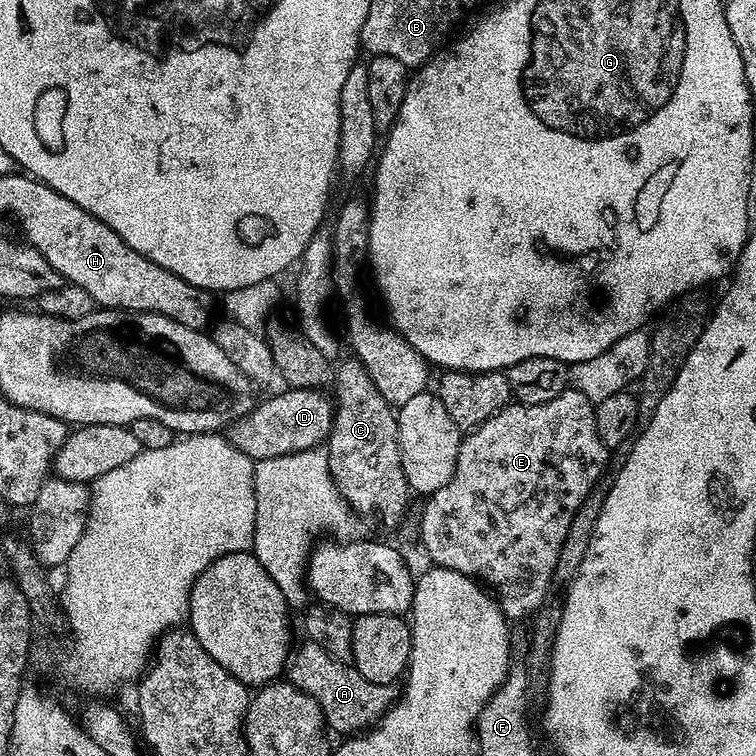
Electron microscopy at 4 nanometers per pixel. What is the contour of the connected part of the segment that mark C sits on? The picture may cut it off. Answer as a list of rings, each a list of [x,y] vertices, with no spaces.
[[[355,358],[347,359],[341,359],[334,372],[336,396],[332,432],[326,441],[328,465],[340,493],[353,512],[361,517],[373,516],[392,528],[403,518],[410,497],[398,446],[397,409],[378,394],[378,386],[374,386],[362,362]]]

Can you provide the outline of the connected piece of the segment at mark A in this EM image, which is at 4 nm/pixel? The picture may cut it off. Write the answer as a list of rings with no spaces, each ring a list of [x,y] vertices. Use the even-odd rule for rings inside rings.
[[[306,640],[291,653],[286,676],[295,688],[310,694],[324,715],[325,725],[333,733],[359,734],[372,727],[394,703],[391,684],[370,682],[350,662],[336,660],[317,643]]]

